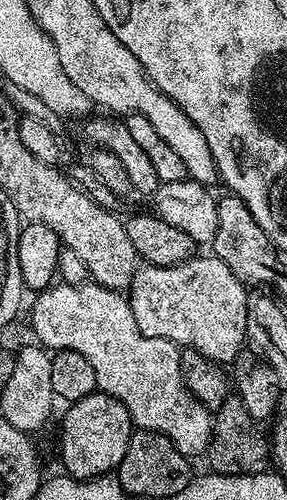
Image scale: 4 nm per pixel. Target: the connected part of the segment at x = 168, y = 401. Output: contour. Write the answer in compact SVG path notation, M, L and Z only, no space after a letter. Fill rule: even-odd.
M94 281L85 283L56 282L45 291L34 296L35 304L31 307L31 327L44 348L52 352L72 350L81 353L93 365L98 390L107 395L117 397L129 409L129 417L136 428L144 431L160 431L181 454L188 457L202 456L211 444L212 408L206 407L193 397L193 393L185 385L181 361L183 356L180 347L173 341L161 337L145 337L141 329L137 329L137 321L133 317L133 309L126 294L110 291L108 287L100 287Z

